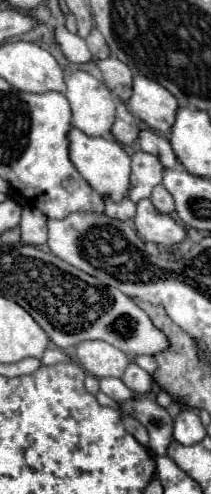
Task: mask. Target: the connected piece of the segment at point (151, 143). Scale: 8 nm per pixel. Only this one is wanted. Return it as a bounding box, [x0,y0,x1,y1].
[138,131,178,169]

